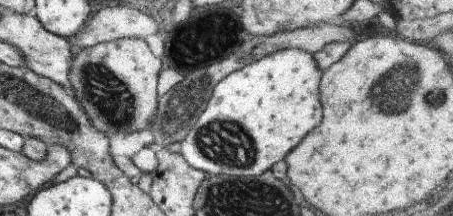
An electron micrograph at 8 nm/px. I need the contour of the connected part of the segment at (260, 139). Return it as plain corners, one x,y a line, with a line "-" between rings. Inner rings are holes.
288,48
229,73
214,87
206,111
181,141
182,157
194,168
210,176
256,177
282,161
314,127
322,121
321,77
323,71
312,53

